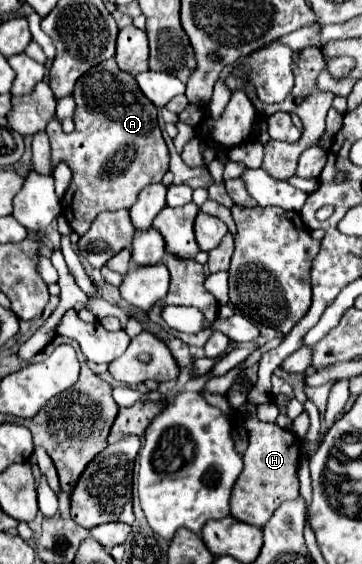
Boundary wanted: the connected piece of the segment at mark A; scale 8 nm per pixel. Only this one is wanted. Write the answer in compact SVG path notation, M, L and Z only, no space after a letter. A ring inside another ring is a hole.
M115 58L105 60L97 66L93 66L81 80L77 80L75 90L75 130L71 134L65 134L61 126L53 120L53 128L47 126L47 136L51 142L51 164L53 168L59 162L65 162L71 172L73 180L65 196L61 198L61 214L69 222L69 226L83 236L91 222L97 218L97 214L107 212L107 210L121 210L121 208L131 208L139 196L139 192L147 184L157 184L161 182L163 174L169 168L169 150L165 146L165 140L161 136L161 128L157 124L157 108L151 104L143 92L137 88L137 82L131 74L123 72Z

